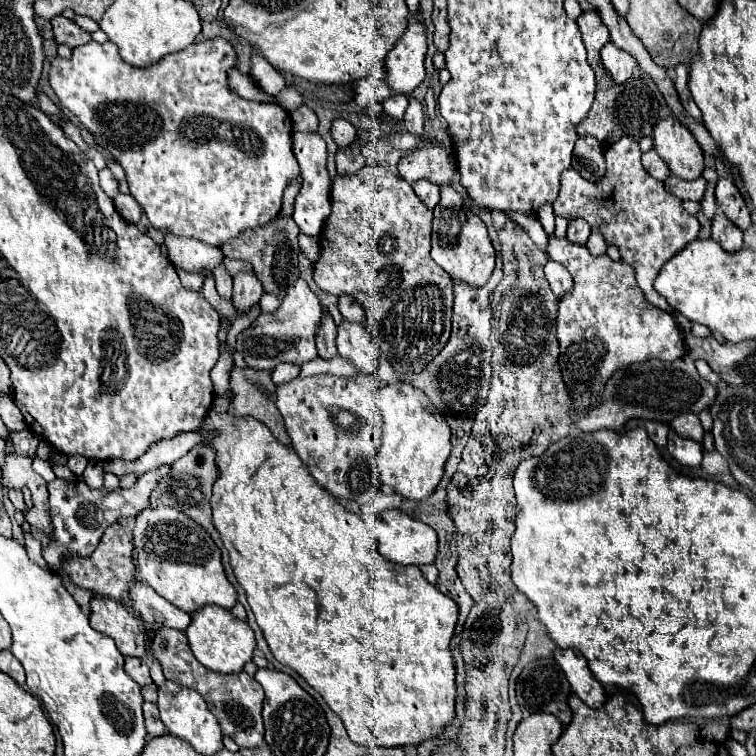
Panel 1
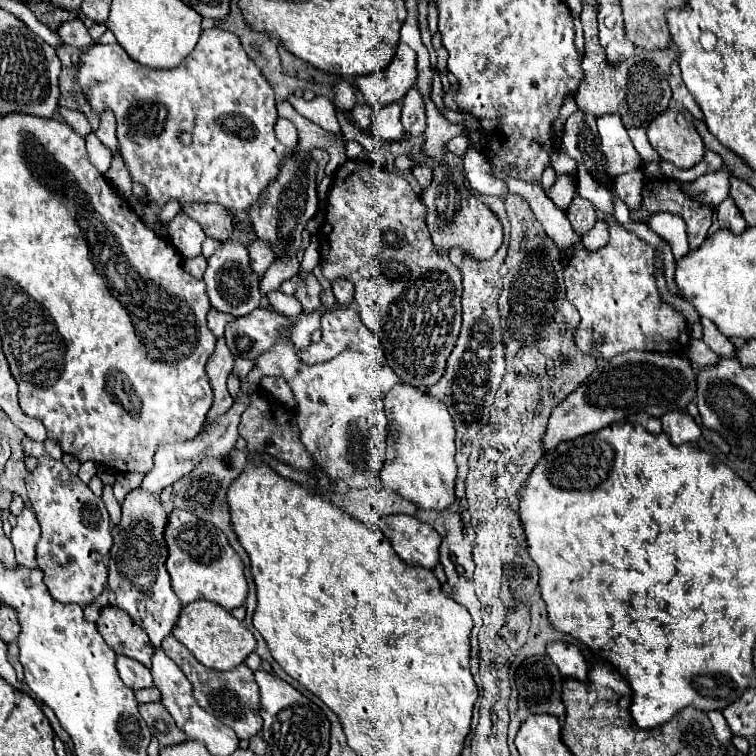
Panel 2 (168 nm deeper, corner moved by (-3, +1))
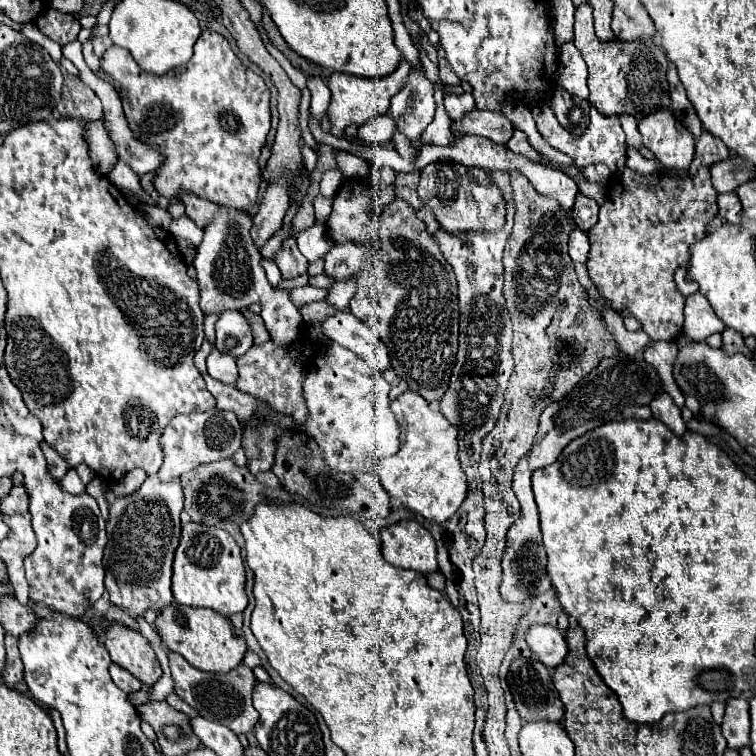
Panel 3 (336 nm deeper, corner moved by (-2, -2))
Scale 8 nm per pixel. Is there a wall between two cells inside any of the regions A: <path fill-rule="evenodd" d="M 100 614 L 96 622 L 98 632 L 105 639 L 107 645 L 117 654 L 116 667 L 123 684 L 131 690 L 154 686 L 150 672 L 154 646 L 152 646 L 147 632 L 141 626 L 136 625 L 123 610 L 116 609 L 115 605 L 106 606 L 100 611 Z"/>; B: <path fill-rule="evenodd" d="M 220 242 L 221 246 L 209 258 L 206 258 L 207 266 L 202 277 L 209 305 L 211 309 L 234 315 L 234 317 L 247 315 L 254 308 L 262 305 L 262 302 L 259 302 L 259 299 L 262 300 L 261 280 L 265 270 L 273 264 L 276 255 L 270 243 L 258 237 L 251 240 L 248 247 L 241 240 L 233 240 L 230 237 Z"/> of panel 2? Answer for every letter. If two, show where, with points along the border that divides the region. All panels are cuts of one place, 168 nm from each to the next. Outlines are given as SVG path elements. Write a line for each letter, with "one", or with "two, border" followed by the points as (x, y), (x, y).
A: two, border (117, 655), (122, 654), (131, 657), (149, 668)
B: two, border (248, 247), (251, 267), (261, 277)

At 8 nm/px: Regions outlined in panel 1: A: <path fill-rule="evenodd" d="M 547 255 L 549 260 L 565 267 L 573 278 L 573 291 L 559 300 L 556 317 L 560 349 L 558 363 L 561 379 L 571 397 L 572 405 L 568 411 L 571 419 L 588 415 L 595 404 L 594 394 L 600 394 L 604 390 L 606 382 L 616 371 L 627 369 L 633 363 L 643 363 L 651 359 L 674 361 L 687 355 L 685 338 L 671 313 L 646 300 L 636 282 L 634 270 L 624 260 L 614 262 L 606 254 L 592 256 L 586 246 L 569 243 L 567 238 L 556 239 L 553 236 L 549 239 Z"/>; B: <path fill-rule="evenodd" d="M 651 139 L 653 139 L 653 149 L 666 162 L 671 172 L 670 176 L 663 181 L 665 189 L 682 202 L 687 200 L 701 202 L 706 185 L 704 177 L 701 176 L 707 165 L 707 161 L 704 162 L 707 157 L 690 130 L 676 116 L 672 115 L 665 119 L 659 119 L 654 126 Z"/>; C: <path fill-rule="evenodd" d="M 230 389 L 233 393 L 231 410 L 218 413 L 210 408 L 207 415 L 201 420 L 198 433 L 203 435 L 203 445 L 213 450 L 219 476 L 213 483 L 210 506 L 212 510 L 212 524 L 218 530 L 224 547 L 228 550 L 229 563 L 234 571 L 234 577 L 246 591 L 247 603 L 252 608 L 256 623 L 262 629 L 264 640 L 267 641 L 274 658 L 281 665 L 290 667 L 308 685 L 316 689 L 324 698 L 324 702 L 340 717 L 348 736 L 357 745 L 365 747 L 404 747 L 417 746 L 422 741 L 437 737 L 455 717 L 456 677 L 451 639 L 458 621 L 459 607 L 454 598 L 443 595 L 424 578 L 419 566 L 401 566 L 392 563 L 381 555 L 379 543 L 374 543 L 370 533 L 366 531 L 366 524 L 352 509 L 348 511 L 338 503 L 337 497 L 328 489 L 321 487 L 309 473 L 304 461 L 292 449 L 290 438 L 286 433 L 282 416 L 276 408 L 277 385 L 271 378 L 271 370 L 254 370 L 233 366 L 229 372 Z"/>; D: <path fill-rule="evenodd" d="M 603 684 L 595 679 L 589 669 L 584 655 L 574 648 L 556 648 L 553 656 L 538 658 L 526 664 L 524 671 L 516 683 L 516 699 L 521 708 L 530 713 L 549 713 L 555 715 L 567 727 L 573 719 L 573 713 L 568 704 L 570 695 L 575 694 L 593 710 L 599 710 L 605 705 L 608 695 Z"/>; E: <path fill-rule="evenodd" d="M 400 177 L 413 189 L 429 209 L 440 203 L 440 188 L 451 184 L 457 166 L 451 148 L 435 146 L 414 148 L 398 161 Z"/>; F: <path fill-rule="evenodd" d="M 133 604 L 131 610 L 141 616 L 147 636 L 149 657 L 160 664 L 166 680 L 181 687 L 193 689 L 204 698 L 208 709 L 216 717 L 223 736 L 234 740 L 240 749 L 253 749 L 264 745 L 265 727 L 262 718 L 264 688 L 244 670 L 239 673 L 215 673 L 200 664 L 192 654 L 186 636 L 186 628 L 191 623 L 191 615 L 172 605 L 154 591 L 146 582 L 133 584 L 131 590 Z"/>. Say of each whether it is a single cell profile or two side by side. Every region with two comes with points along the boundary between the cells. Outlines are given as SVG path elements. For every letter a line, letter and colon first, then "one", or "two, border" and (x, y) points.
A: one
B: two, border (671, 174), (684, 180), (700, 177)
C: two, border (231, 410), (238, 415), (249, 415), (257, 418), (282, 442), (290, 446)
D: two, border (553, 656), (553, 659), (564, 673), (573, 693)
E: two, border (414, 186), (421, 179), (427, 179), (440, 186)
F: two, border (184, 630), (159, 626), (149, 637)

